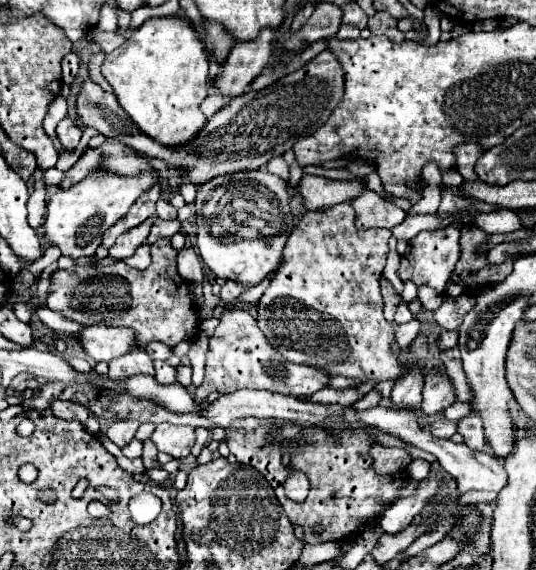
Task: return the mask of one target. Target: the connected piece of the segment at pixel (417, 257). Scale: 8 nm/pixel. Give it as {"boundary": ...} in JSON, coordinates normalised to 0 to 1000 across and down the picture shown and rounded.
{"boundary":[[[832,398],[832,402],[813,402],[813,405],[784,405],[772,419],[761,423],[761,437],[746,454],[746,472],[743,486],[750,493],[769,493],[780,504],[799,500],[813,511],[828,511],[847,465],[858,451],[858,430],[854,430],[854,398]]]}

